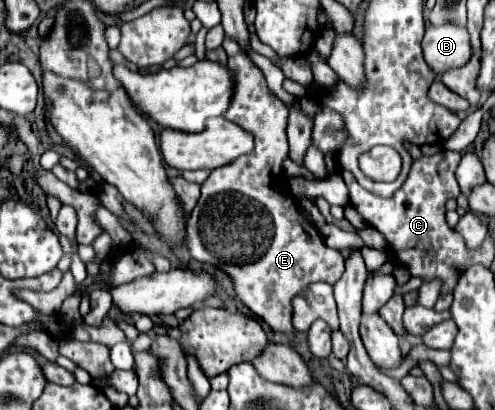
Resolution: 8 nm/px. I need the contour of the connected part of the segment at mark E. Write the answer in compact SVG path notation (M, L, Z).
M225 36L223 48L229 56L229 68L237 72L237 96L233 96L233 104L229 106L229 112L225 112L227 120L233 120L241 128L253 132L255 136L255 148L249 156L241 156L241 160L235 160L233 164L227 164L225 168L217 168L209 174L209 178L201 184L201 198L187 218L187 238L185 248L193 260L209 262L221 270L225 270L233 284L237 296L247 304L247 308L259 316L263 322L267 322L275 332L283 332L285 336L295 334L293 328L293 298L305 292L313 282L325 282L335 286L335 282L343 276L345 264L337 250L325 246L321 234L305 216L301 216L297 208L297 200L293 194L289 194L279 182L277 176L281 172L281 162L287 158L287 116L289 110L285 104L269 90L263 72L253 64L253 60L241 50L241 46Z

